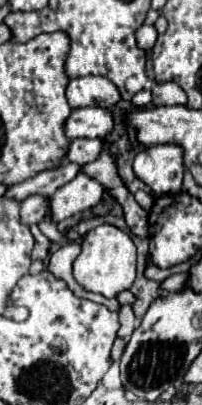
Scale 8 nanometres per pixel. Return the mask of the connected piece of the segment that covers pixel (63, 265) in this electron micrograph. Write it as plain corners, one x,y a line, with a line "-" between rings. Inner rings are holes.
70,242
63,245
51,255
47,269
49,269
57,279
63,279
63,281
69,285
69,289
71,289
77,297
89,299
89,301
95,301
95,303
101,303
101,305
105,305
105,307
111,309
111,311
119,311
121,305
119,305
117,299
107,299
107,297
103,297
103,295
95,295
95,293
83,291
83,287
79,287
79,283
75,281
71,265
73,265
74,260
80,252
81,245
77,242

